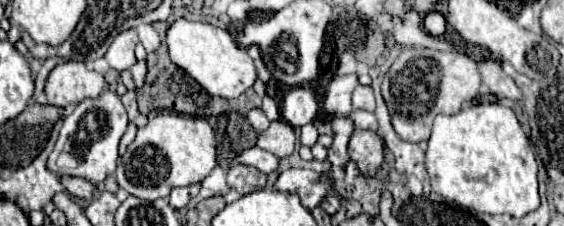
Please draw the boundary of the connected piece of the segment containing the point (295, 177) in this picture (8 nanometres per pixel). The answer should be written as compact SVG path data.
M289 169L279 175L275 189L299 195L301 203L307 209L313 209L323 201L329 191L329 185L319 177L319 173L311 169Z

